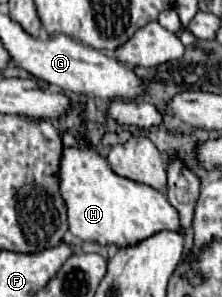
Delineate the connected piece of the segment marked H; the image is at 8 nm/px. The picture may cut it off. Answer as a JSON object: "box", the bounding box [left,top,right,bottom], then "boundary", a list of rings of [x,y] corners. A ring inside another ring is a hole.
{"box":[59,147,181,247],"boundary":[[[65,147],[59,165],[61,193],[67,203],[69,231],[99,245],[133,247],[159,231],[181,231],[179,213],[157,189],[115,175],[95,149]]]}

